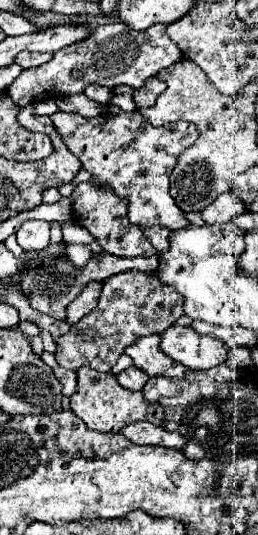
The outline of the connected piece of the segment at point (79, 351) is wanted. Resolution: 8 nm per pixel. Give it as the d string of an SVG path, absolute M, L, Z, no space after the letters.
M140 271L112 275L112 279L104 281L96 309L74 323L68 335L58 341L56 361L60 367L72 371L80 367L110 371L124 349L138 337L162 333L164 329L172 327L172 323L182 315L182 303L184 299L176 291L172 291L172 287L160 283L160 279L156 279L154 275Z

